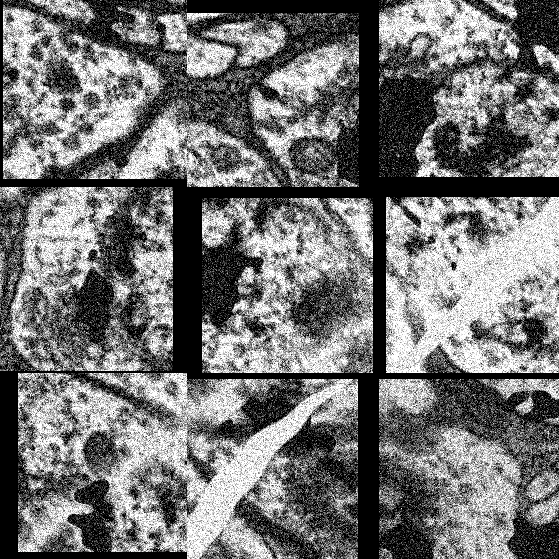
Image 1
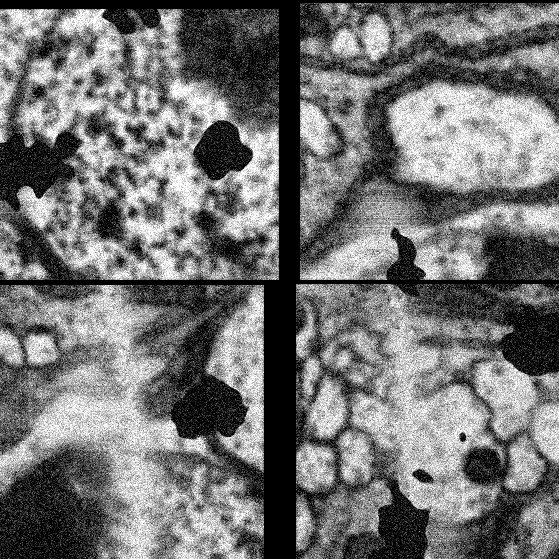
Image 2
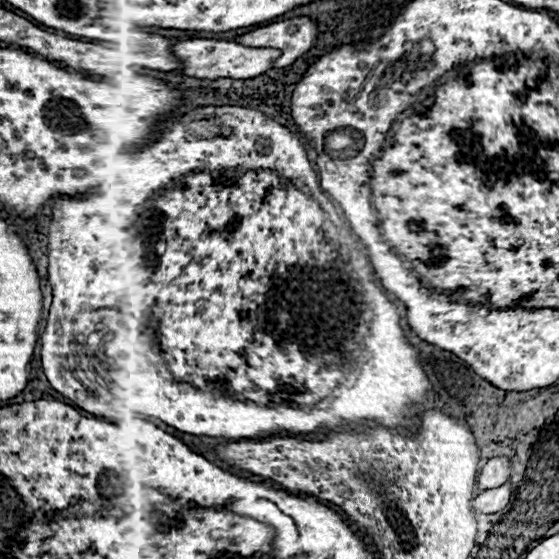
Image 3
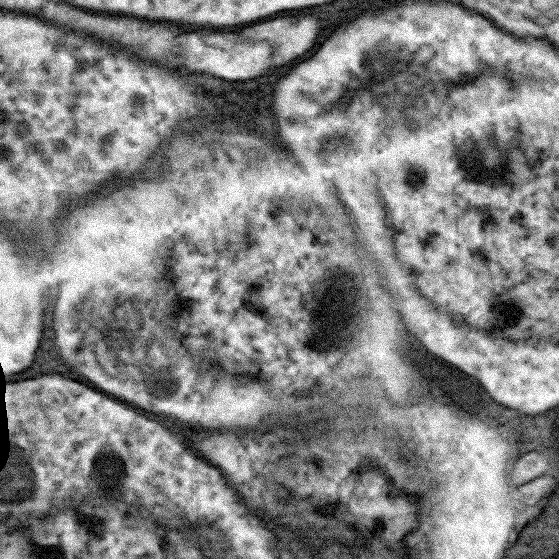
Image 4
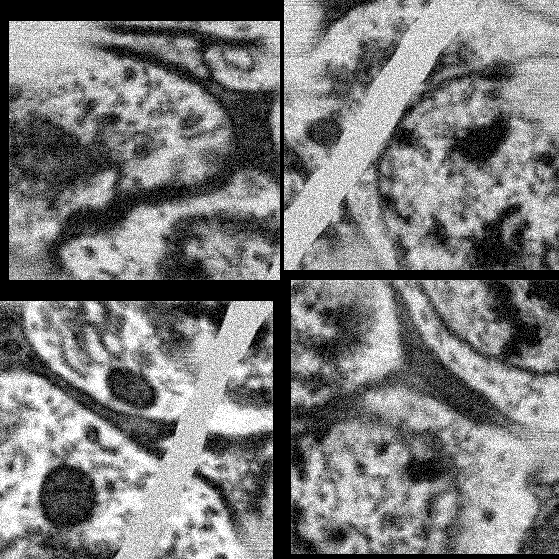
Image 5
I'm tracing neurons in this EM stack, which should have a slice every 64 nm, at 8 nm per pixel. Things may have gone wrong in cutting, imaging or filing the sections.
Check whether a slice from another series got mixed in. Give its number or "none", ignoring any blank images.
2

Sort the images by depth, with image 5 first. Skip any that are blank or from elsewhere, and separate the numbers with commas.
5, 4, 1, 3

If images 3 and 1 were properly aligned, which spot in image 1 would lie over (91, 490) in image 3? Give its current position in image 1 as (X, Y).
(83, 452)

